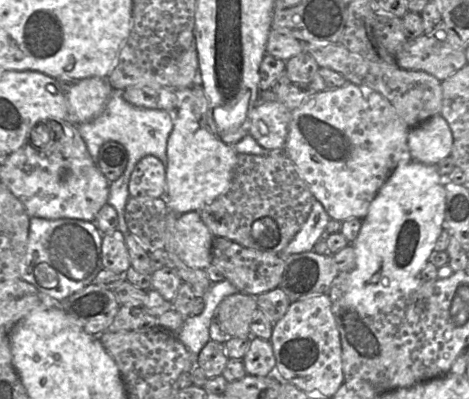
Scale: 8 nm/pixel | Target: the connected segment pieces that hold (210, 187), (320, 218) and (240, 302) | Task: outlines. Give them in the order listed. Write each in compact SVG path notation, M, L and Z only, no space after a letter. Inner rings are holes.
M184 93L180 94L177 110L173 110L171 113L175 116L175 119L167 142L166 203L169 210L178 214L197 212L229 191L238 161L238 154L233 145L223 143L209 129L199 124L193 112L192 100L189 100Z
M314 199L311 212L297 234L283 249L281 255L286 257L291 254L298 254L312 251L316 242L321 239L326 230L326 225L331 217L325 211L322 204Z
M238 292L220 302L216 308L216 318L230 337L252 339L250 324L256 309L256 297Z

